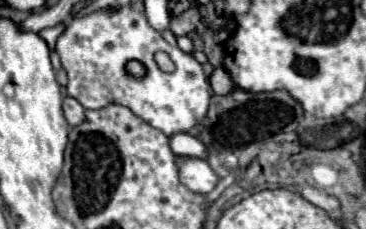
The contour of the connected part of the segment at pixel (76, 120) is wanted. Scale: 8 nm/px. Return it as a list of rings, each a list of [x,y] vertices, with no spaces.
[[[69,96],[63,100],[63,112],[65,112],[69,126],[77,126],[85,120],[85,110],[81,108],[81,104],[77,104],[77,100],[73,100]]]

